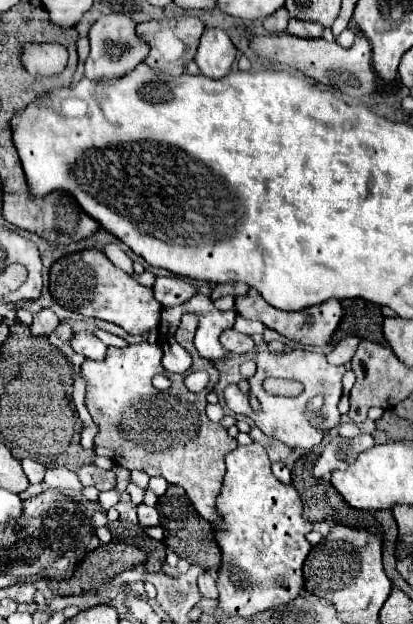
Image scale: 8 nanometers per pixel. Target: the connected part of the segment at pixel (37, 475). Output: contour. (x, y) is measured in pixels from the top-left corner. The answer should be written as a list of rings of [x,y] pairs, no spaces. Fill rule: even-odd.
[[[29,458],[29,460],[23,460],[21,464],[23,464],[23,470],[25,470],[25,474],[27,474],[27,478],[29,478],[31,484],[33,484],[33,482],[43,482],[45,466],[41,466],[39,462],[33,462],[31,458]]]

